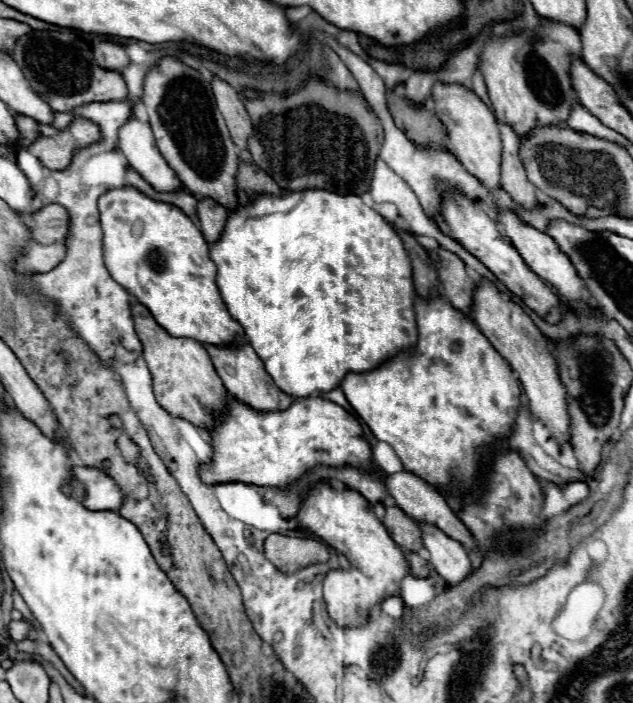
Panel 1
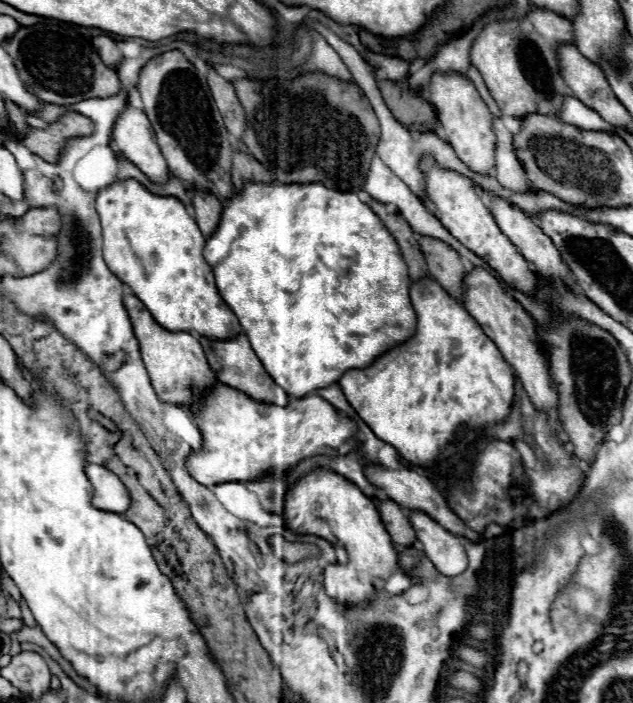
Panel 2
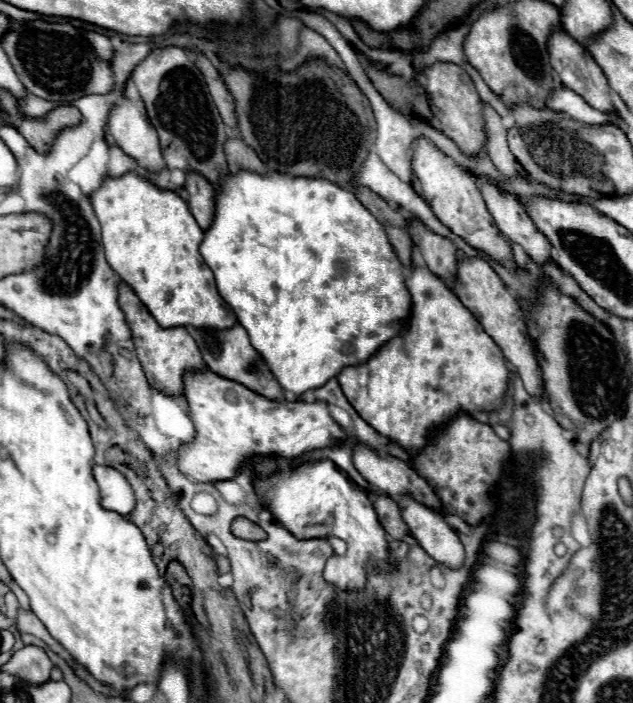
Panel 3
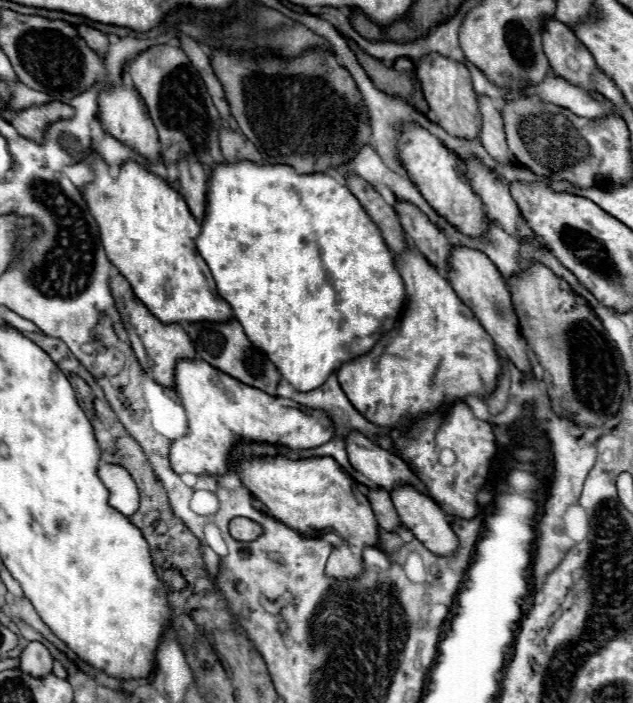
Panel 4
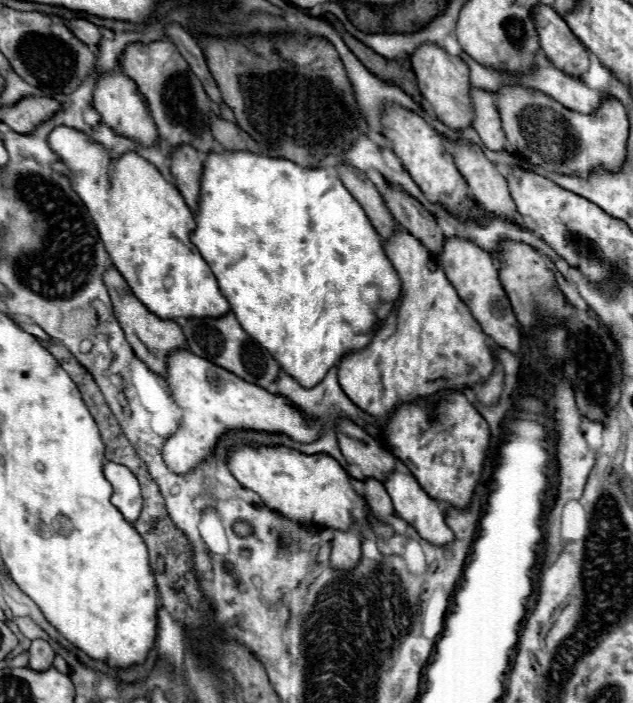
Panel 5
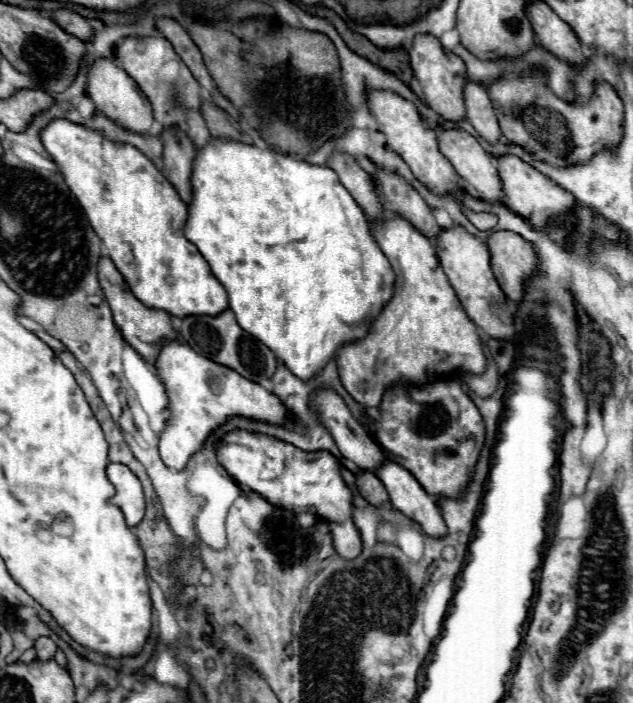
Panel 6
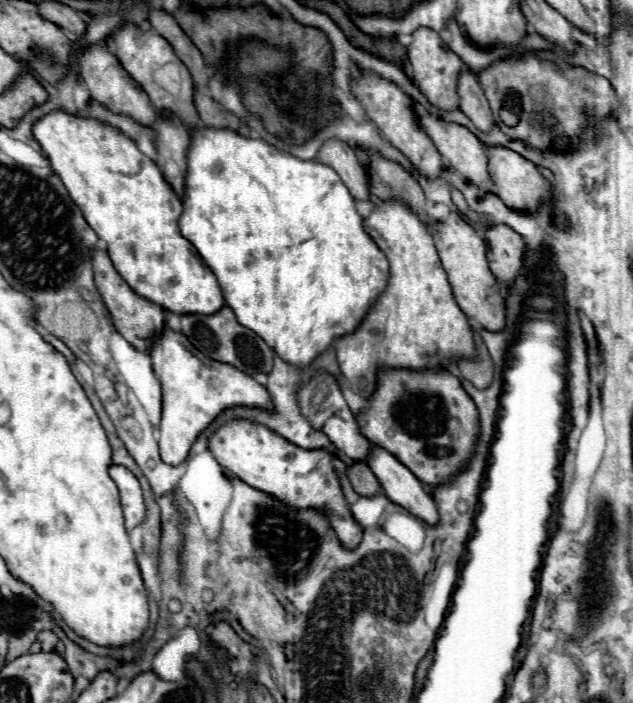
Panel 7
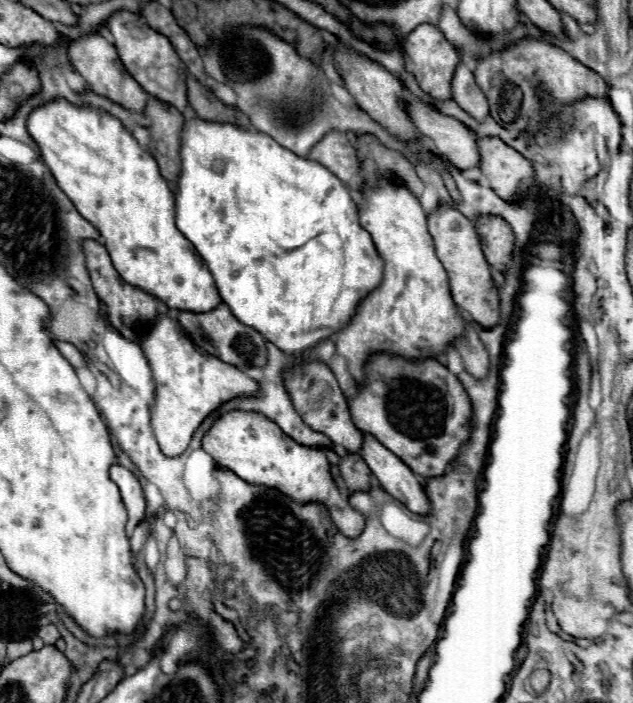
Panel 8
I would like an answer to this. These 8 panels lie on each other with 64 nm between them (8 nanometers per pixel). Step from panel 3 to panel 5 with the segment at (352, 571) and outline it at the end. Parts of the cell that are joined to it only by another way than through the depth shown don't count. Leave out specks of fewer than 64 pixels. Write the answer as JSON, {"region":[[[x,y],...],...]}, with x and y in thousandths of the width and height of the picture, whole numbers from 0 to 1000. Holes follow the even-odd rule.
{"region":[[[370,634],[360,643],[360,666],[385,694],[401,697],[427,725],[449,731],[449,737],[464,740],[474,748],[531,751],[524,754],[528,768],[521,791],[521,802],[528,811],[559,811],[566,805],[569,768],[575,768],[572,751],[585,745],[585,725],[578,711],[559,700],[547,669],[528,651],[515,646],[483,649],[449,634]]]}

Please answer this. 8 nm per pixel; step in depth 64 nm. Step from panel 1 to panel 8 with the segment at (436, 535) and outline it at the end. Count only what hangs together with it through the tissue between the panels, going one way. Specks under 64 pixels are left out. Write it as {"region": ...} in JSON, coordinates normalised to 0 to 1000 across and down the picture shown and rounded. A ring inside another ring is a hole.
{"region":[[[575,617],[575,634],[569,649],[585,663],[588,674],[600,686],[600,691],[632,711],[654,731],[679,731],[679,711],[670,700],[667,683],[645,666],[632,651],[626,651],[613,637],[600,634],[588,620]]]}

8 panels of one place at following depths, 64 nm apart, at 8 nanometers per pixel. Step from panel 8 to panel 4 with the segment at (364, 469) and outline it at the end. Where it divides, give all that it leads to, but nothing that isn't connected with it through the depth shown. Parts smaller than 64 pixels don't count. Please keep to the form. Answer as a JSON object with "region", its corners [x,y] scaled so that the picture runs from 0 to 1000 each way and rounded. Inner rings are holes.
{"region":[[[600,694],[597,697],[585,697],[581,711],[588,717],[588,725],[594,731],[594,740],[597,740],[600,751],[610,754],[610,757],[629,757],[635,743],[632,743],[629,731],[626,731],[626,723],[622,723],[619,711],[616,711],[616,703],[610,697],[600,697]]]}

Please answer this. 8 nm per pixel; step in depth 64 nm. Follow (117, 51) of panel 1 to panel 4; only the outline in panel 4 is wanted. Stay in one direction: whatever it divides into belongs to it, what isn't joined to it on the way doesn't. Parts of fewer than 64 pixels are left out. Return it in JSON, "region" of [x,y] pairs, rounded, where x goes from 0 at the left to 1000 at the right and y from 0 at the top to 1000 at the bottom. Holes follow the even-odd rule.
{"region":[[[123,37],[123,48],[139,60],[139,65],[145,68],[145,71],[152,71],[152,77],[158,80],[158,83],[164,83],[167,80],[167,71],[171,71],[171,54],[161,48],[161,46],[155,46],[155,43],[148,43],[148,40],[139,40],[139,37]]]}

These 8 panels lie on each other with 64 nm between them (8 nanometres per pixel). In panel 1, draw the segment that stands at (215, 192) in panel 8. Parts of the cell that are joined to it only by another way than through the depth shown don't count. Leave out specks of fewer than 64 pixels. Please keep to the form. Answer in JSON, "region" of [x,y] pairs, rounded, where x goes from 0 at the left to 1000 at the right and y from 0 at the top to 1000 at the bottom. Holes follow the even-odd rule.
{"region":[[[480,270],[480,273],[445,273],[442,279],[404,279],[395,293],[373,296],[360,307],[360,327],[354,327],[354,339],[332,350],[332,367],[344,378],[344,410],[357,430],[363,450],[385,467],[395,492],[404,498],[411,512],[417,515],[423,532],[433,538],[436,549],[464,566],[490,563],[493,558],[521,558],[537,549],[550,529],[581,529],[607,515],[619,512],[635,501],[648,501],[660,486],[657,472],[657,447],[654,447],[654,395],[648,364],[635,347],[629,330],[613,319],[591,296],[578,293],[566,279],[534,279],[518,276],[515,270]]]}

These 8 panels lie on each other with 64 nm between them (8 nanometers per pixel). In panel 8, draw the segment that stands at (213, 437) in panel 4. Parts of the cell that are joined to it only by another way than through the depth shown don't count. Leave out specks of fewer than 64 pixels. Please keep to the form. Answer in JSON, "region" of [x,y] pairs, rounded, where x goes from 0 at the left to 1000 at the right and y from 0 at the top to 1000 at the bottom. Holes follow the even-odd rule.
{"region":[[[253,447],[253,452],[227,475],[221,475],[221,486],[250,552],[246,572],[240,578],[240,609],[256,646],[265,651],[281,651],[291,646],[313,606],[354,572],[411,560],[404,541],[392,538],[367,518],[313,501],[281,458],[259,447]]]}

